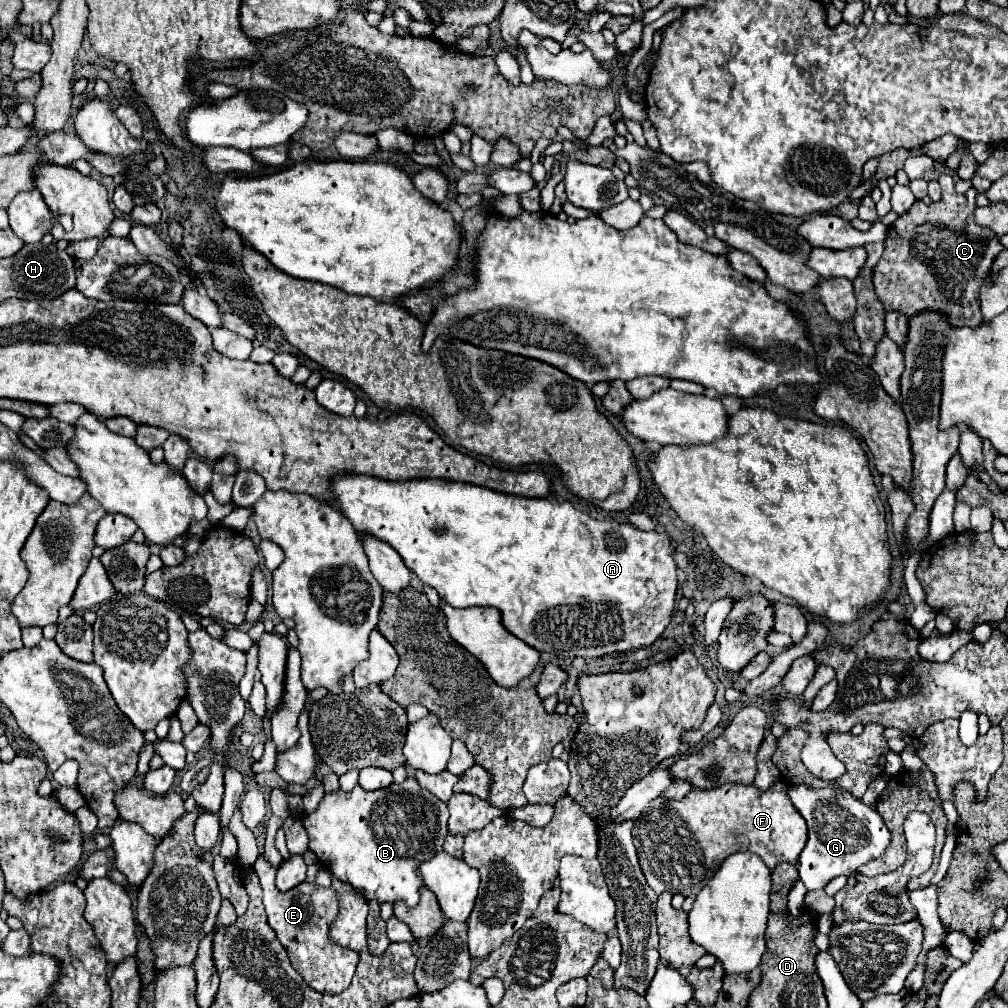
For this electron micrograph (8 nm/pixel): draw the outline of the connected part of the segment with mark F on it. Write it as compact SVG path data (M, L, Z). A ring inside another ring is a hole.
M785 782L773 784L769 790L761 792L755 786L743 784L723 784L709 790L693 790L683 800L653 800L649 808L635 820L633 826L633 844L639 854L641 870L647 878L647 884L655 894L671 892L683 896L697 896L705 884L717 872L717 866L731 854L737 852L737 842L745 842L749 852L759 854L769 868L775 868L781 862L797 862L799 854L807 842L807 824L799 816L797 808L789 800Z

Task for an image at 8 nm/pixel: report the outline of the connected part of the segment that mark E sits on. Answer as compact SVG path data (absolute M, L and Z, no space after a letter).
M263 856L253 864L261 886L263 904L269 916L269 926L275 930L279 942L285 946L291 966L303 976L303 980L317 992L341 994L349 984L359 964L359 952L335 944L329 936L329 926L339 912L339 896L335 896L333 886L321 888L313 882L303 882L289 892L281 892L275 886L275 868L267 864Z

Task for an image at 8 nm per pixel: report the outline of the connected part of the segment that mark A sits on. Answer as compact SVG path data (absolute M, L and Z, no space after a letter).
M339 472L337 480L331 478L331 484L331 492L337 498L335 504L359 536L373 536L393 546L407 568L423 584L435 588L453 608L497 608L503 626L539 652L553 652L559 660L629 652L657 642L671 622L677 564L665 534L655 530L639 532L631 524L599 522L575 510L571 502L511 496L475 484L437 478L389 482L365 474Z

